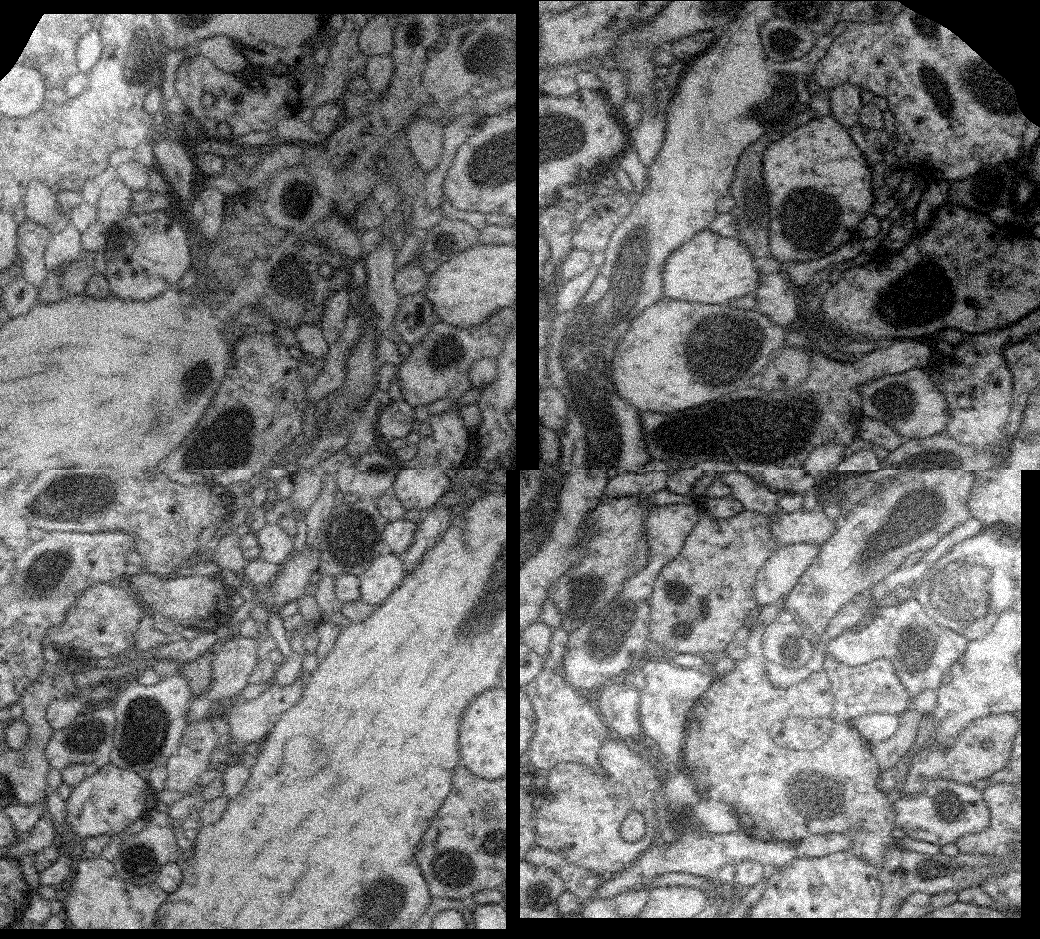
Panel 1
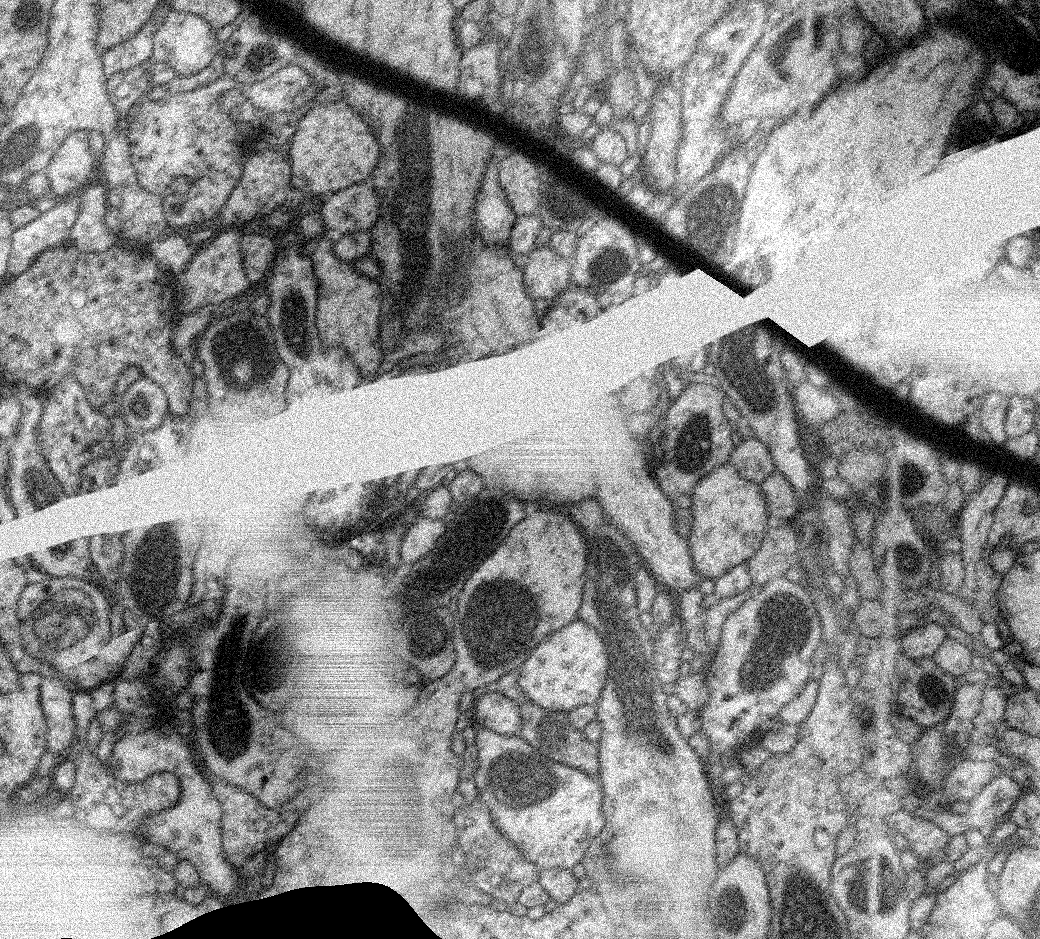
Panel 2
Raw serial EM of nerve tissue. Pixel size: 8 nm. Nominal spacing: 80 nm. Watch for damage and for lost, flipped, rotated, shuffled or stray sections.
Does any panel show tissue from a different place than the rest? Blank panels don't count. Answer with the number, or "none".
none

